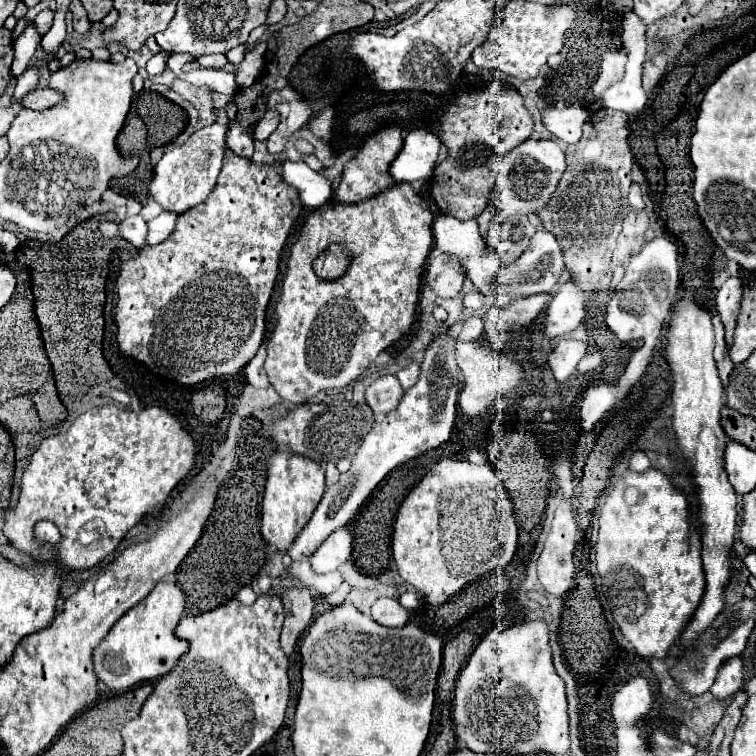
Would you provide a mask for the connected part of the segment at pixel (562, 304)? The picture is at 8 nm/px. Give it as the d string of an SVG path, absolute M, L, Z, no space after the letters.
M566 278L560 284L560 290L554 294L552 302L546 308L544 332L548 338L562 338L570 330L574 330L586 316L584 302L588 294L574 282L574 278Z

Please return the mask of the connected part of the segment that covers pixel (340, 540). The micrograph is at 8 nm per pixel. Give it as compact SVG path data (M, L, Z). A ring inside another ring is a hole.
M338 528L332 532L326 542L310 556L310 564L318 574L328 574L340 568L344 562L350 560L352 552L344 548L354 548L354 532L350 528Z

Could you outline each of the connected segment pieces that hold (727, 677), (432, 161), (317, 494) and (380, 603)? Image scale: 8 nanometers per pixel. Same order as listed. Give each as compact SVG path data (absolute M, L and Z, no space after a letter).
M734 656L730 658L730 662L722 662L722 666L718 668L718 678L714 678L714 686L710 688L710 692L722 700L736 692L740 684L742 684L742 656Z
M412 130L404 138L404 146L390 166L396 182L430 182L440 154L440 138L428 130Z
M274 452L268 458L268 482L262 500L262 518L260 532L268 544L274 544L278 550L288 552L300 530L312 518L322 494L326 488L324 468L304 456L294 452Z
M378 598L372 604L370 616L382 626L390 626L390 628L400 628L408 622L408 610L394 598Z

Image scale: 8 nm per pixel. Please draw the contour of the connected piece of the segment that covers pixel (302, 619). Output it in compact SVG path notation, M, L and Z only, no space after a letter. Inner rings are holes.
M292 586L282 594L282 602L284 602L286 620L284 620L280 644L282 644L282 650L286 652L286 656L290 658L296 652L298 638L312 622L314 600L312 600L312 594L308 588Z

